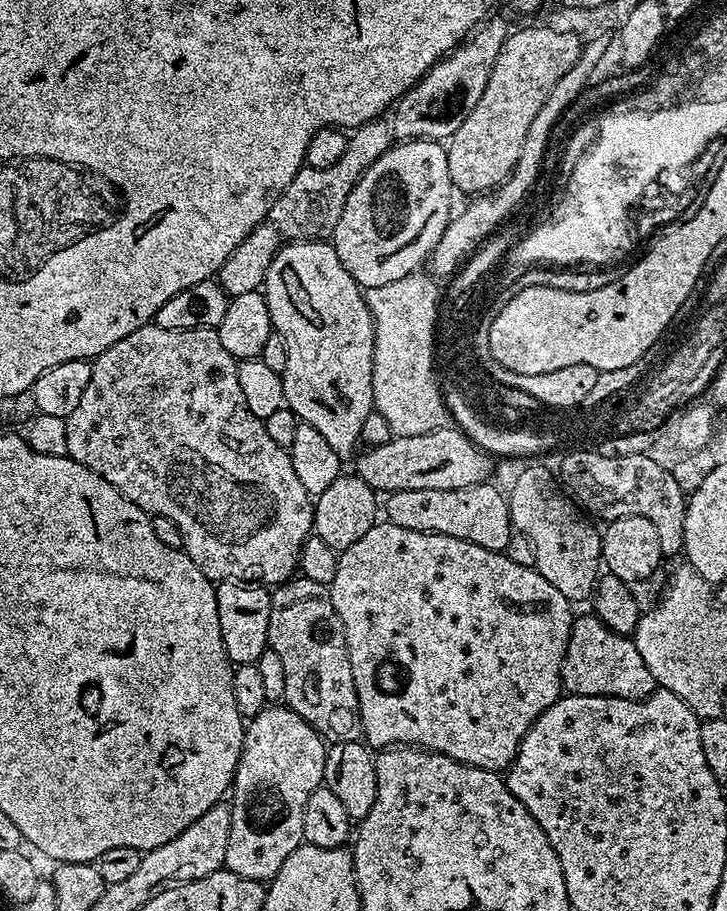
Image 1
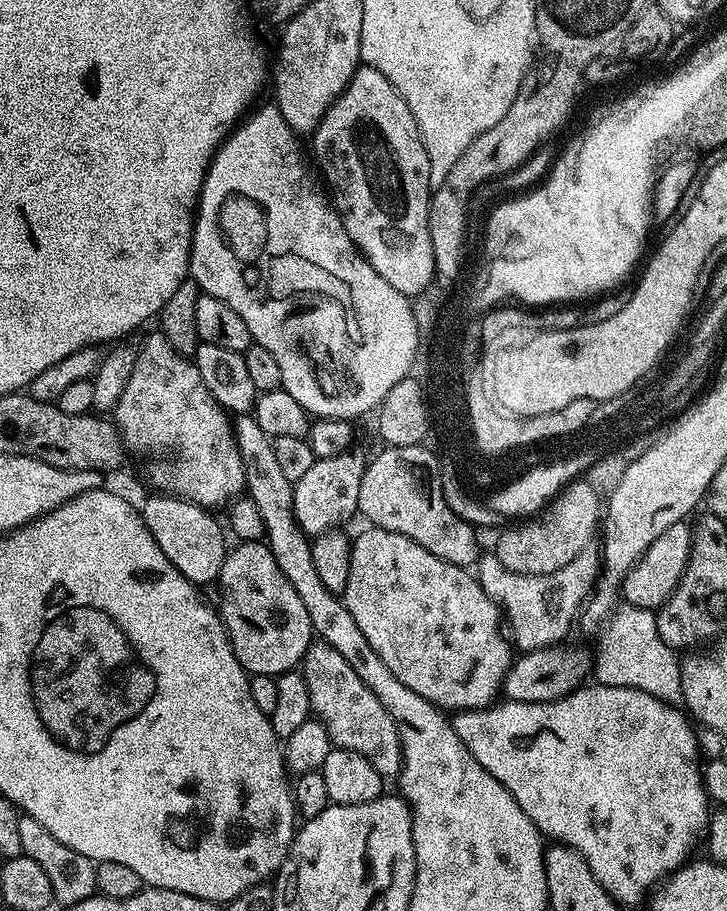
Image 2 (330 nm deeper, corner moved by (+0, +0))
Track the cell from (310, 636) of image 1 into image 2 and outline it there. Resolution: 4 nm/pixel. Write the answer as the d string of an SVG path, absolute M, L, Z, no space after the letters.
M314 642L304 655L302 671L306 678L306 690L310 690L312 716L324 723L333 745L362 754L382 777L399 777L402 746L398 738L398 730L390 714L386 714L386 706L382 706L382 702L374 698L366 682L362 682L358 674L354 674L350 662L346 662L346 658L342 658L342 654L334 650L334 646Z

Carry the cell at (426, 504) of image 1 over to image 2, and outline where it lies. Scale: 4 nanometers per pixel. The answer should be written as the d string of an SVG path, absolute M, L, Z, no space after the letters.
M415 444L414 446L381 447L381 452L376 457L369 459L364 466L362 474L362 487L358 490L358 502L356 503L359 515L368 519L369 525L390 530L394 534L402 534L418 546L426 546L430 554L438 554L446 562L454 562L454 566L471 569L482 555L482 547L476 541L477 529L468 524L454 510L447 505L443 497L442 486L438 475L438 456L431 447Z

